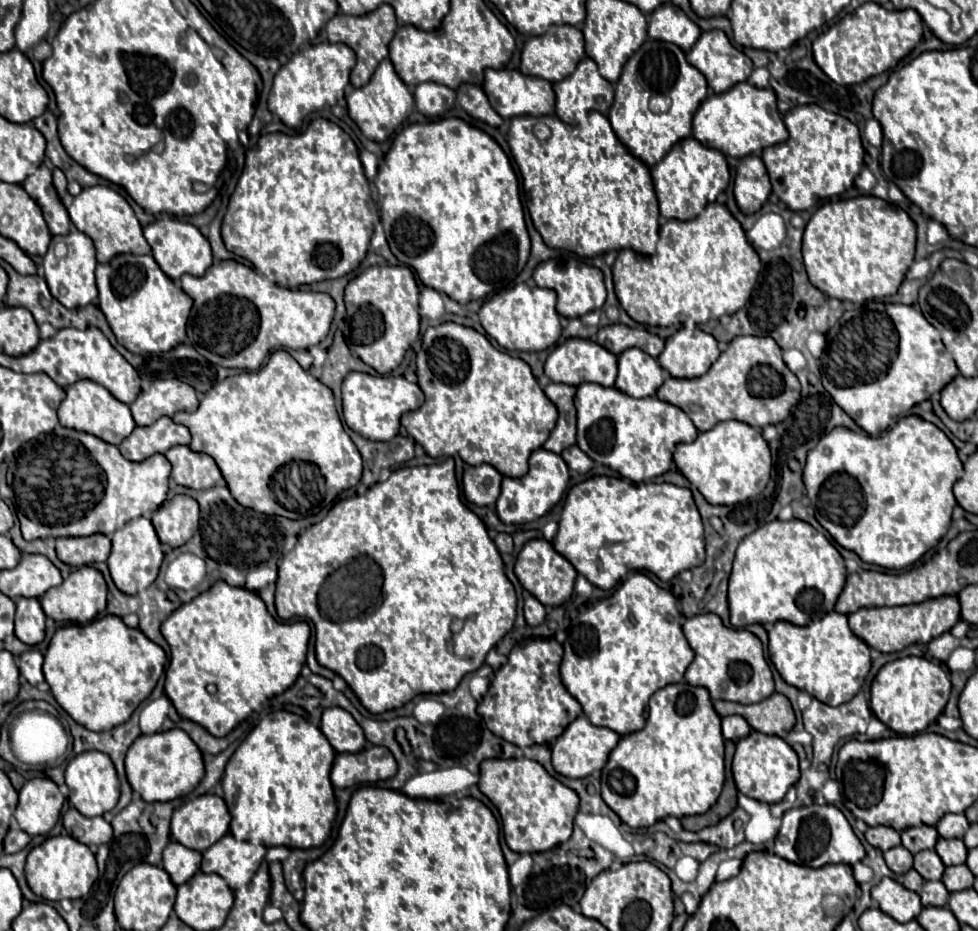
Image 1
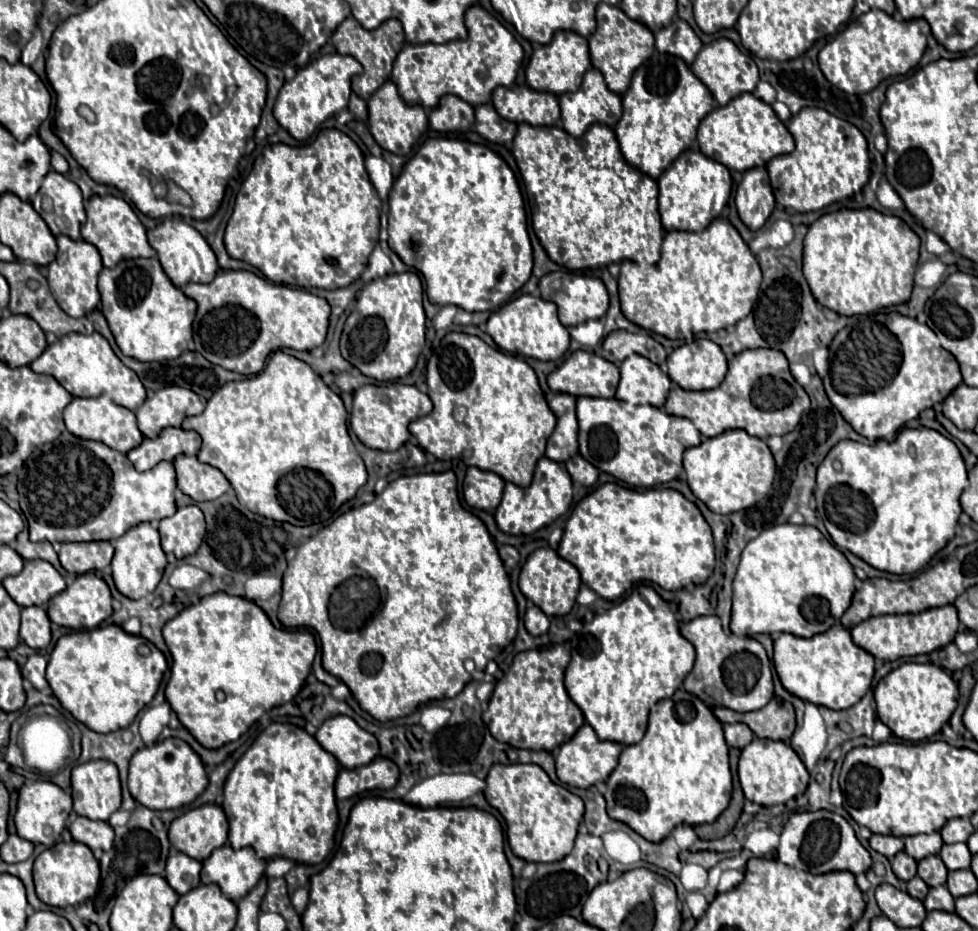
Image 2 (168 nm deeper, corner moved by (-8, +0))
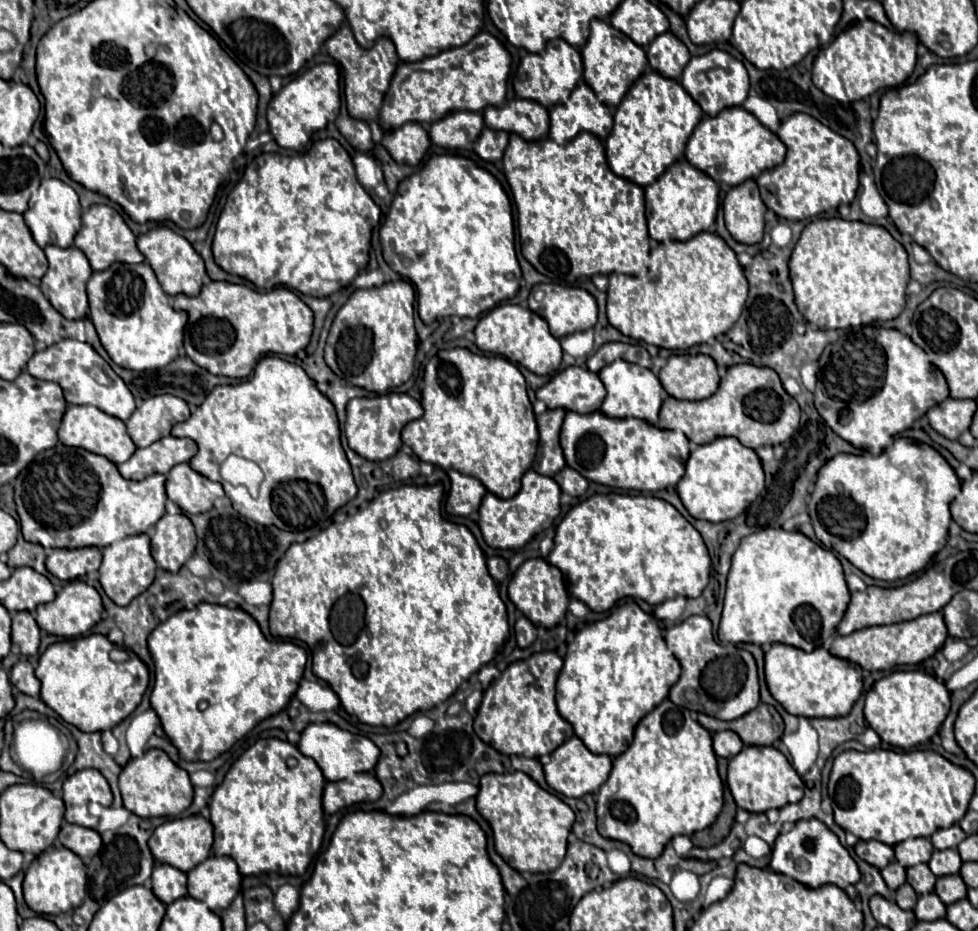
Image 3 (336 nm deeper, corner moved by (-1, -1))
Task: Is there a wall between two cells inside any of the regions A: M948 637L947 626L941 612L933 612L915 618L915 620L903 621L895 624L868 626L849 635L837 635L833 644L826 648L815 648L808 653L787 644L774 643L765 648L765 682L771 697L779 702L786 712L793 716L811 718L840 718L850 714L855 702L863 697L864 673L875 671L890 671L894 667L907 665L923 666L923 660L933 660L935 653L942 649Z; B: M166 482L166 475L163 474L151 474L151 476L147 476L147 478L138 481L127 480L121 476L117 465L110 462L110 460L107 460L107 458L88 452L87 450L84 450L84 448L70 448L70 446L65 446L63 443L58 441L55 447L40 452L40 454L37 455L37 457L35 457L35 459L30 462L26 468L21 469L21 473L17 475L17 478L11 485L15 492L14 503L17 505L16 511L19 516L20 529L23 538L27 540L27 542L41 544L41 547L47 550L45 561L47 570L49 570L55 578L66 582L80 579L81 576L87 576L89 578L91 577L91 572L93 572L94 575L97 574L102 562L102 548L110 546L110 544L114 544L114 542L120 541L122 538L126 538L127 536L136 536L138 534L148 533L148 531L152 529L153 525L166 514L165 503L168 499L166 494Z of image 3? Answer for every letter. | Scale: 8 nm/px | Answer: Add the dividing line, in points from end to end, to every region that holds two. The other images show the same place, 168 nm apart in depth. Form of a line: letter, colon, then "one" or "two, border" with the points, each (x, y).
A: two, border (827, 651), (837, 657), (848, 659), (852, 663), (857, 664), (864, 672)
B: two, border (100, 549), (93, 545), (88, 545), (74, 548), (50, 548), (47, 550)

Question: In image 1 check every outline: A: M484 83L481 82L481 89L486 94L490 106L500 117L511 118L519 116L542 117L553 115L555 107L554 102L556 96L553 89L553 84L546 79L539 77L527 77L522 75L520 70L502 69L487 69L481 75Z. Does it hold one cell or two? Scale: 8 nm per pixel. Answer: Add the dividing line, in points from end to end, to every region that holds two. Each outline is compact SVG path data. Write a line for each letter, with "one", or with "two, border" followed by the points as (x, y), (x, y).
A: one

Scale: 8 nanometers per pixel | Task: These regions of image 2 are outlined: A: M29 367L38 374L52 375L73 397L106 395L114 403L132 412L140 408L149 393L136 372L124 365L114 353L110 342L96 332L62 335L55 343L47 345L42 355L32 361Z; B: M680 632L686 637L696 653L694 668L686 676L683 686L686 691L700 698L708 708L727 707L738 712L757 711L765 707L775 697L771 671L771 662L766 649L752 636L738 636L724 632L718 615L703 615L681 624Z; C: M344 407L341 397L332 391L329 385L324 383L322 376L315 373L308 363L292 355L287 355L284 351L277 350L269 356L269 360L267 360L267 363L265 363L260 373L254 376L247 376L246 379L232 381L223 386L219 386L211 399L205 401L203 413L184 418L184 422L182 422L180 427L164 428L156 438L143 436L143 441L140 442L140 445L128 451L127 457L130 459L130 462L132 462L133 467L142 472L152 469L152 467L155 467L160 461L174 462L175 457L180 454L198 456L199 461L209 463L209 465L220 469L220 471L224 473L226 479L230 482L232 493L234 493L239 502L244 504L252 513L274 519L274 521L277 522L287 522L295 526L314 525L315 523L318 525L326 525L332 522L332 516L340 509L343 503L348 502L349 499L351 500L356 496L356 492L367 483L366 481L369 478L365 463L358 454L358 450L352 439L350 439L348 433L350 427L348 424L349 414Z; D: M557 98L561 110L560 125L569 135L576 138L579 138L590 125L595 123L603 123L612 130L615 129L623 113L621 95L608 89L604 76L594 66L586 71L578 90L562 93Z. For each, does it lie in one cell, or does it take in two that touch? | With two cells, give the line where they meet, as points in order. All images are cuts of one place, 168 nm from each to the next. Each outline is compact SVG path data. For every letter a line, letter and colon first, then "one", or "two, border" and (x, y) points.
A: one
B: one
C: two, border (181, 425), (183, 428), (192, 429), (198, 433), (200, 446), (197, 450), (197, 455)
D: one

